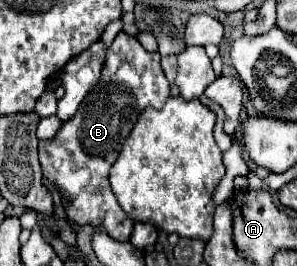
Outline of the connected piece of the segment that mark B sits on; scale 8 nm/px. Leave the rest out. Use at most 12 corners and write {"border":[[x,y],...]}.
{"border":[[119,32],[99,82],[57,136],[43,180],[67,220],[129,242],[109,170],[171,84],[159,54]]}

